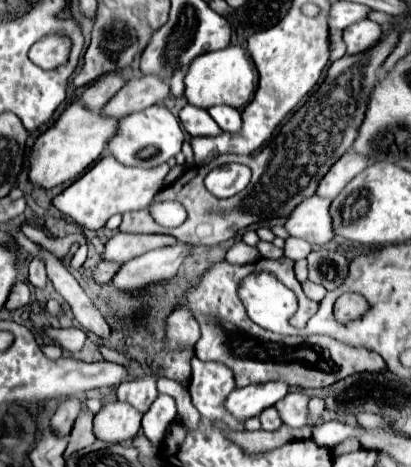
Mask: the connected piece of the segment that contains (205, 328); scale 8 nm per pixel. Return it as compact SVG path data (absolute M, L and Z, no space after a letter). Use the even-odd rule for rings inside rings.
M286 256L276 260L260 258L256 264L244 264L244 266L228 264L226 260L222 260L210 266L198 280L194 280L184 290L184 294L186 294L186 306L190 306L194 320L200 326L200 340L194 346L196 356L200 360L222 362L224 366L234 370L234 382L238 388L244 388L248 384L276 382L276 380L286 382L290 388L326 388L352 374L384 372L386 362L376 352L370 352L364 348L352 348L328 336L308 336L308 338L280 336L260 328L246 316L246 310L238 298L238 282L250 272L258 272L258 270L274 272L278 280L284 282L294 292L298 300L295 319L302 321L303 317L308 319L316 313L319 304L306 298L300 282L294 276L292 266L294 266L294 260Z

